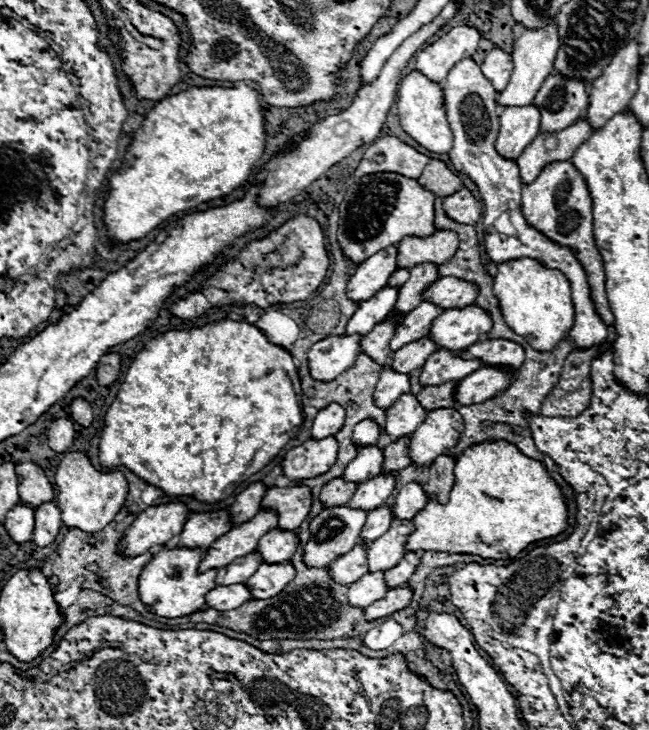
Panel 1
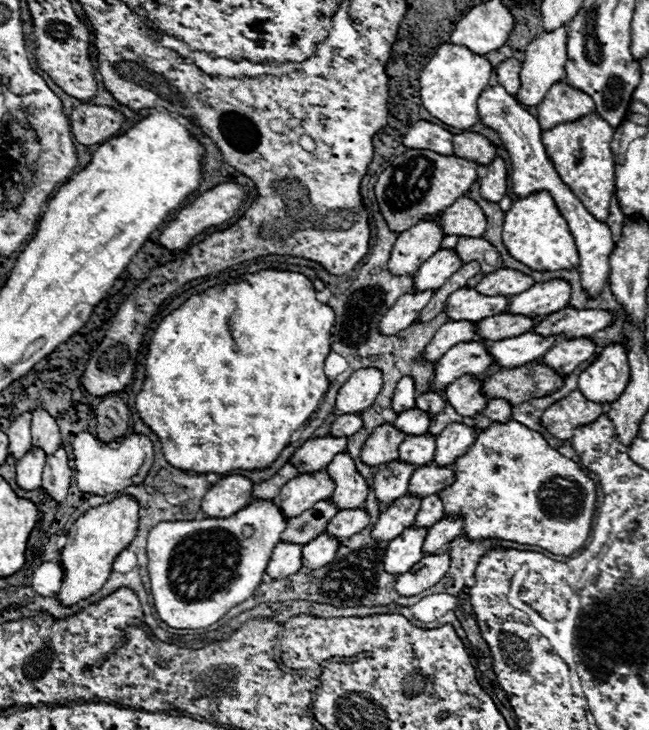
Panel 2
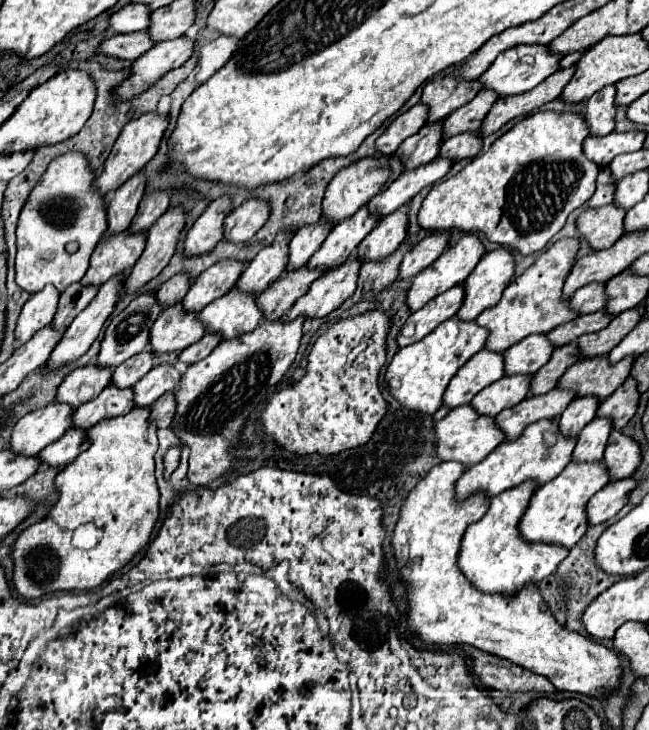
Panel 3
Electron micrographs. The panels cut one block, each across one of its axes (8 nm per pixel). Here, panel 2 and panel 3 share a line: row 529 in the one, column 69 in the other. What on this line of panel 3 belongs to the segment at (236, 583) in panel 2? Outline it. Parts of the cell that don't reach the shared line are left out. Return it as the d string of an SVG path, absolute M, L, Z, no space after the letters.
M64 154L50 162L40 184L28 196L16 230L16 284L28 294L36 294L48 284L64 292L86 274L90 254L106 230L106 206L94 192L94 176L82 154Z

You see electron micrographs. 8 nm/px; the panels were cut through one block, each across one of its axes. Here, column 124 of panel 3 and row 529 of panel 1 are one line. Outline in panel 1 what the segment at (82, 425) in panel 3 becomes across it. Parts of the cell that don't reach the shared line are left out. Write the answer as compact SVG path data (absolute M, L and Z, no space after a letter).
M394 520L390 530L386 534L382 534L378 540L374 540L368 546L368 570L370 572L386 572L390 568L394 568L394 564L398 564L404 556L404 538L396 532L396 528L404 524L402 520Z

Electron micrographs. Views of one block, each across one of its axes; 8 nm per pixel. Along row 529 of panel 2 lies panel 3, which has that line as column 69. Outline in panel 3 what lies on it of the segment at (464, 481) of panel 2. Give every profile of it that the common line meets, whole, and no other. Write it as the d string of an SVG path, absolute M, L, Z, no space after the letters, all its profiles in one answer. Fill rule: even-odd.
M132 408L124 416L108 418L106 422L100 422L98 426L92 426L88 430L88 450L78 454L70 466L62 468L56 478L54 486L58 490L58 502L50 508L50 512L22 530L14 544L10 546L10 556L14 560L14 572L12 582L16 592L24 600L36 600L44 594L60 592L60 590L92 590L106 582L114 572L118 572L122 566L126 566L148 542L150 534L158 522L160 512L160 492L154 478L154 454L158 450L158 438L156 438L156 426L148 424L150 410L148 408ZM82 522L90 523L90 538L94 538L94 526L98 524L104 528L104 538L100 544L92 550L90 540L78 540L78 548L70 544L72 532Z

